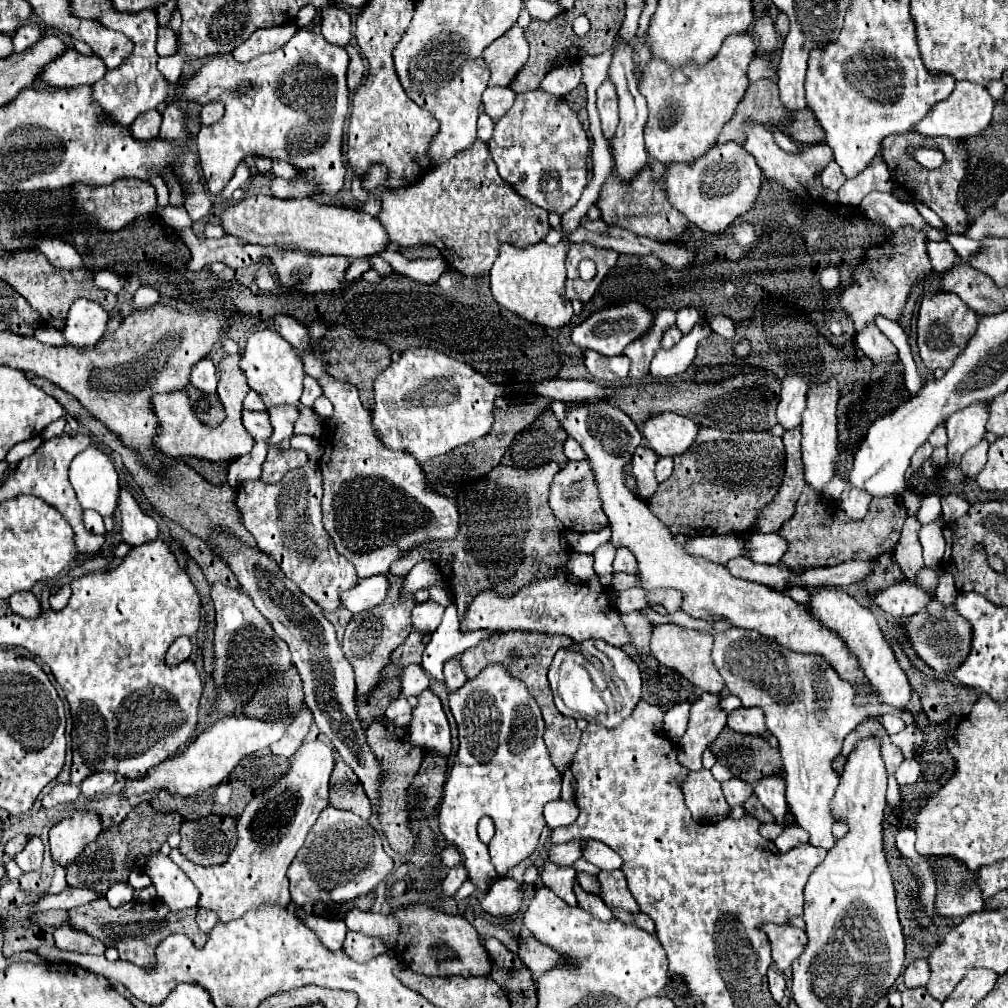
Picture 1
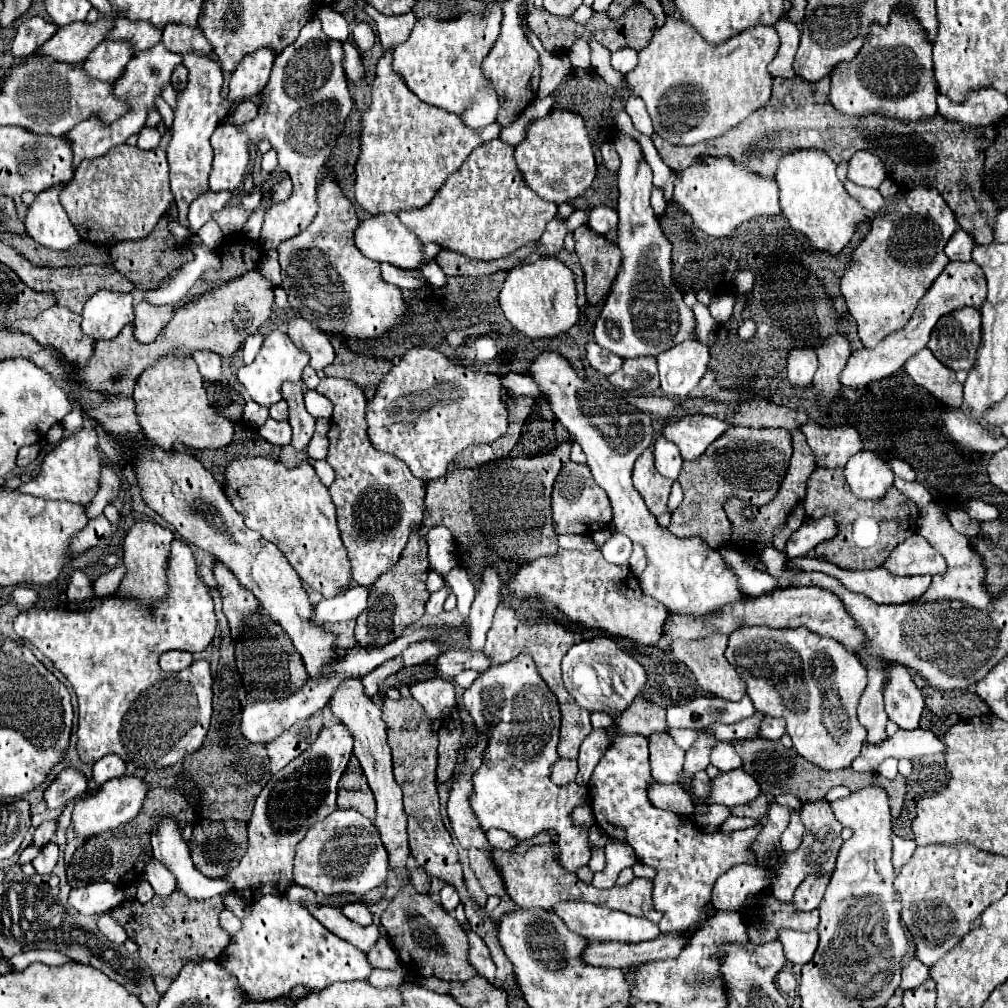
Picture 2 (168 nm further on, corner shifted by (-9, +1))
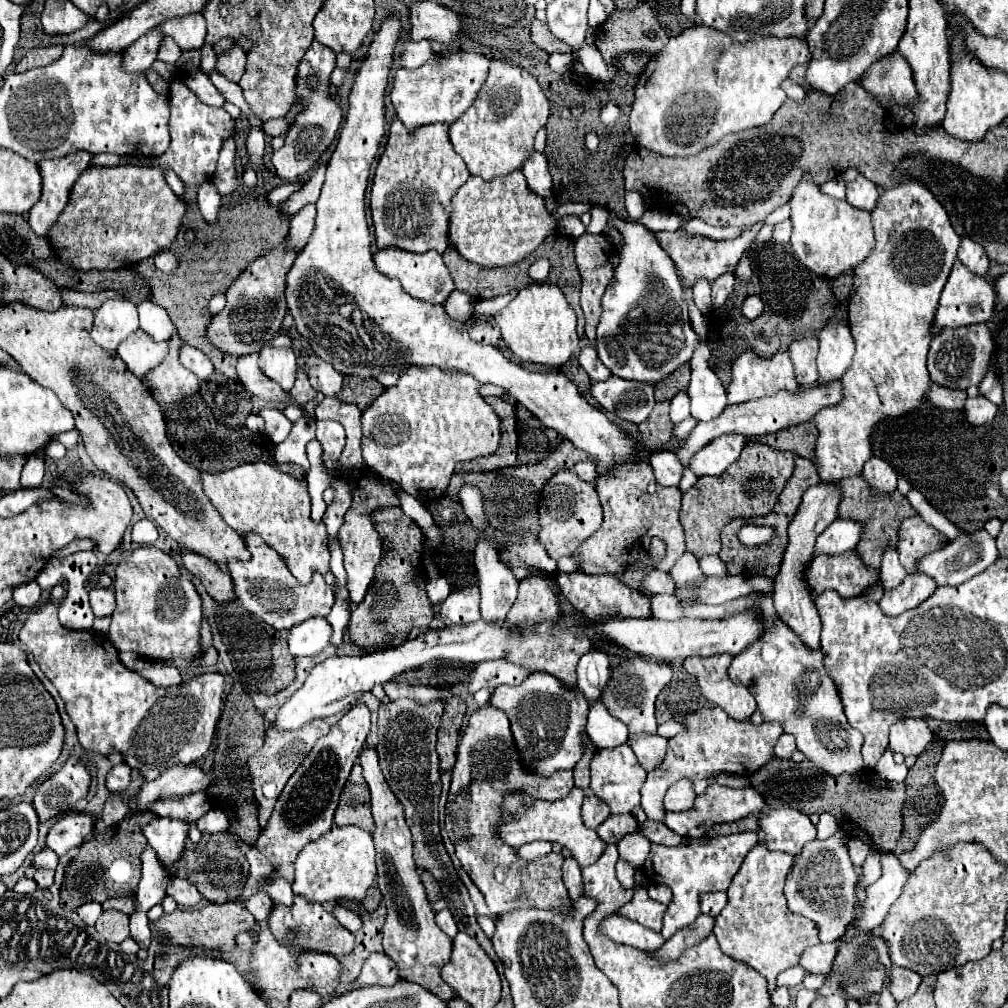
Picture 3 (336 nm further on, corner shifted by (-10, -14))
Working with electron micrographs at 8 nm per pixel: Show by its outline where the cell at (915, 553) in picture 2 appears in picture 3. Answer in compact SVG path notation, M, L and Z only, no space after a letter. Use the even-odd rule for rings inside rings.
M977 530L969 536L963 536L955 542L951 542L949 546L941 548L941 550L929 552L923 558L919 558L917 566L915 566L915 572L931 576L937 582L937 586L947 586L947 584L955 586L955 584L961 584L961 582L973 578L975 574L983 572L997 558L999 558L999 554L997 554L997 548L995 548L995 538L991 538L985 530Z

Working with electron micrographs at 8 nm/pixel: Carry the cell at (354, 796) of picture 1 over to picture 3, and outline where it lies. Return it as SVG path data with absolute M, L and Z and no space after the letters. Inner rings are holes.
M355 764L355 768L351 770L351 776L347 778L343 796L335 812L335 824L337 826L353 824L369 834L373 834L375 830L373 816L371 816L371 804L369 804L369 788L367 788L367 782L363 780L359 764Z

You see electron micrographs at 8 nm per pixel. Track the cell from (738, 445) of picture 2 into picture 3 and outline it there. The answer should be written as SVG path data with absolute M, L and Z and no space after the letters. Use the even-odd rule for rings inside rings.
M749 442L739 460L733 462L721 476L701 476L695 486L683 496L681 506L681 526L685 528L685 546L697 558L719 554L721 540L719 534L723 526L733 518L755 518L765 516L777 504L777 498L793 474L793 452L775 450L767 444Z

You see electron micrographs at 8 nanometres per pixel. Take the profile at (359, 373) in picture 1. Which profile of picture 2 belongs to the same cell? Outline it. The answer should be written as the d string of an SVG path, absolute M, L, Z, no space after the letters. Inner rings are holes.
M332 337L332 345L336 349L336 361L324 373L354 381L364 391L366 399L372 399L378 383L392 369L392 363L380 357L356 355L342 341L338 341L338 337Z

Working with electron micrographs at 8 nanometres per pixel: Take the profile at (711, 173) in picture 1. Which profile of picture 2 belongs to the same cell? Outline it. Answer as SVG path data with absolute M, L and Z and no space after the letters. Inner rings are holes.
M698 157L688 169L676 175L674 203L712 237L730 237L746 221L760 216L776 217L782 213L778 205L778 185L774 181L744 171L730 159L714 157Z

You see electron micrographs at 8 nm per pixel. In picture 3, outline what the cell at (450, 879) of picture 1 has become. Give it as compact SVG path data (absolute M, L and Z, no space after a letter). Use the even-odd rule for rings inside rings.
M443 908L441 912L437 912L435 920L437 920L437 926L439 926L447 936L455 938L455 934L457 934L457 924L455 924L455 920L453 920L449 908Z

